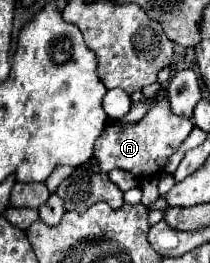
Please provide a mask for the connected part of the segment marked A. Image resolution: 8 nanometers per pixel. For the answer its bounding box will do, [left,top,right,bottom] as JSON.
[95,89,193,179]

